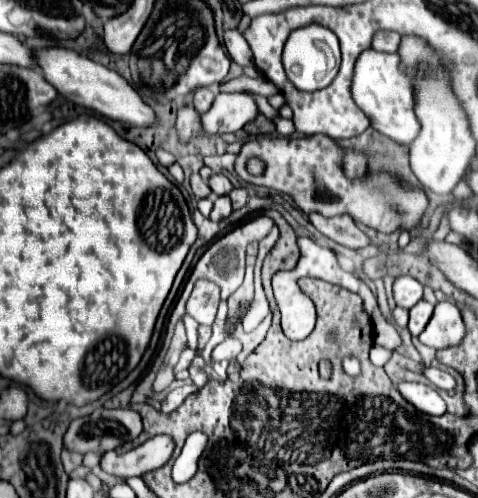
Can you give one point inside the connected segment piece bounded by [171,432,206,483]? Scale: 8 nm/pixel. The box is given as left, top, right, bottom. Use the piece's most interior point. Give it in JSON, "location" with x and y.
{"location":[185,466]}

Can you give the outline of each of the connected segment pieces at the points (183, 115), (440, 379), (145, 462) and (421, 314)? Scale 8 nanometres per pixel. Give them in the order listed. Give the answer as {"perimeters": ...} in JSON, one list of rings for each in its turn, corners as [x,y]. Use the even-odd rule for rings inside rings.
{"perimeters":[[[[180,104],[178,106],[178,120],[176,120],[176,130],[180,140],[188,140],[196,136],[202,126],[200,126],[200,114],[194,110],[192,104]]],[[[426,368],[424,374],[426,374],[426,378],[428,378],[432,384],[436,384],[438,388],[442,388],[442,390],[446,390],[446,392],[454,392],[454,390],[456,390],[454,376],[450,376],[448,372],[444,372],[444,370],[440,370],[440,368]]],[[[156,436],[124,454],[116,454],[114,450],[106,452],[102,456],[100,466],[108,474],[116,474],[120,478],[142,476],[144,472],[156,470],[162,464],[166,464],[172,450],[174,450],[174,444],[170,436]]],[[[420,300],[420,302],[410,310],[408,330],[412,332],[412,336],[418,336],[418,334],[426,328],[428,320],[432,318],[432,312],[434,312],[434,306],[432,306],[430,302],[426,302],[426,300]]]]}

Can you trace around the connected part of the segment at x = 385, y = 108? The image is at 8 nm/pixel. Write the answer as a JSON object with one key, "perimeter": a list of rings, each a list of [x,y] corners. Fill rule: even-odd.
{"perimeter":[[[376,50],[362,52],[356,60],[356,72],[352,82],[352,98],[362,108],[362,112],[370,118],[370,124],[380,134],[388,136],[400,146],[410,146],[420,132],[420,122],[414,114],[416,104],[416,88],[412,78],[400,70],[398,54],[384,54]]]}

